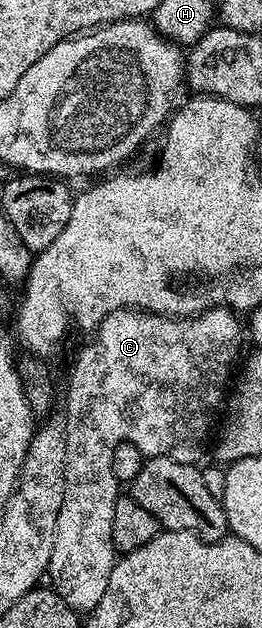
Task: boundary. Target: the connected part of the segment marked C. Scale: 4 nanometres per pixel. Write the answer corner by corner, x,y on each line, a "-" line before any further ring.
227,307
209,308
200,316
171,316
154,310
121,308
109,312
98,323
94,341
84,345
82,353
75,358
64,405
68,442
64,502
60,502
60,518
56,518
56,538
48,569
49,575
54,575
53,587
69,608
95,608
100,598
104,598
104,590
108,590
108,578
112,578
116,563
112,510
120,494
120,482
112,474
112,450
125,440
132,440
137,448
146,450
150,440
154,440
153,455
172,454
186,464
198,460
202,443
214,424
214,415
217,412
219,415
227,399
232,373
243,355
244,324
237,319
241,320

